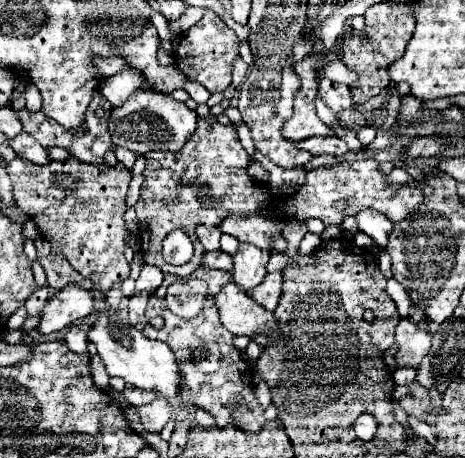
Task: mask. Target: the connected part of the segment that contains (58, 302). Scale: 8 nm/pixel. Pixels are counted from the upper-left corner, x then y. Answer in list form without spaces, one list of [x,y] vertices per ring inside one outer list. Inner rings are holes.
[[[69,284],[47,302],[35,330],[41,336],[47,336],[51,332],[67,328],[69,324],[85,318],[91,312],[95,312],[95,298],[89,294],[89,290]]]

